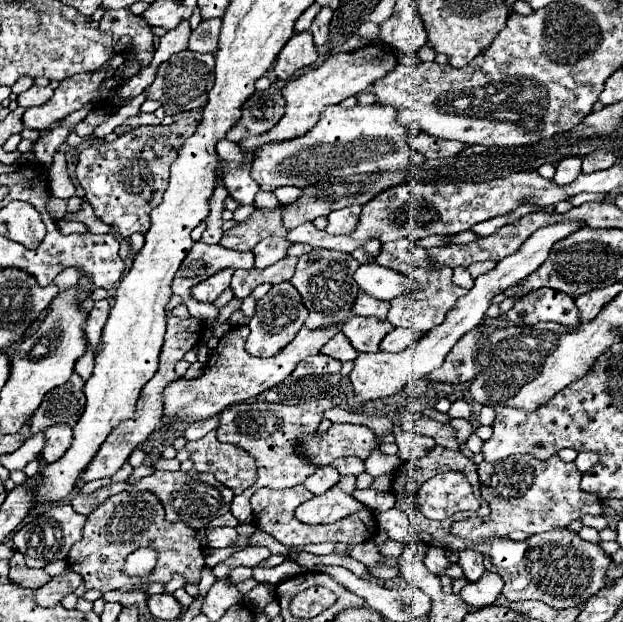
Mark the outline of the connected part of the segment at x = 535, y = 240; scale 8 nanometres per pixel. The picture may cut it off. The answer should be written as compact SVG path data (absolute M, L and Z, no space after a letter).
M571 220L571 222L561 222L561 224L553 224L553 226L545 226L545 228L539 228L537 232L533 232L525 242L523 246L503 258L501 262L497 262L497 266L479 276L475 280L475 286L473 290L469 290L467 296L463 296L461 300L457 300L457 306L445 316L445 322L439 324L437 328L429 330L425 336L421 336L413 346L409 346L407 350L403 352L397 352L397 354L387 354L387 352L375 352L375 354L359 354L357 360L355 360L355 368L351 370L349 378L351 378L351 386L353 386L353 392L355 392L355 404L357 406L363 406L375 398L385 398L385 396L391 396L395 392L399 392L401 388L405 388L407 384L415 382L415 380L421 380L425 378L427 374L431 374L435 368L439 368L445 360L445 356L451 352L451 348L469 332L473 330L475 326L481 324L489 304L491 304L491 298L501 294L505 288L517 284L519 280L527 278L531 272L535 272L549 256L549 250L555 242L563 240L565 236L573 234L577 228L583 228L585 224L577 222L577 220Z

